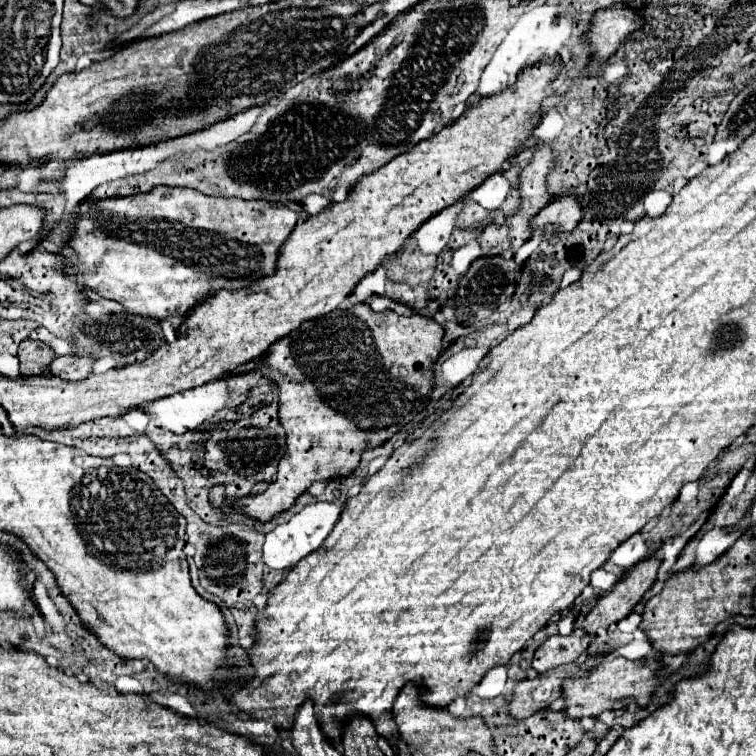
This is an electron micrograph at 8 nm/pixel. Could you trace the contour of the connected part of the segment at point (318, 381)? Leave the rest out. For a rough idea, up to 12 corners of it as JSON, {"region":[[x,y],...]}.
{"region":[[367,304],[259,368],[287,452],[223,516],[269,522],[427,406],[443,326]]}

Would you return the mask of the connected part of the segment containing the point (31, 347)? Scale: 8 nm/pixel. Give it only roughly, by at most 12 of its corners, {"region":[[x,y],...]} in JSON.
{"region":[[39,340],[19,344],[23,376],[45,376],[55,352]]}

